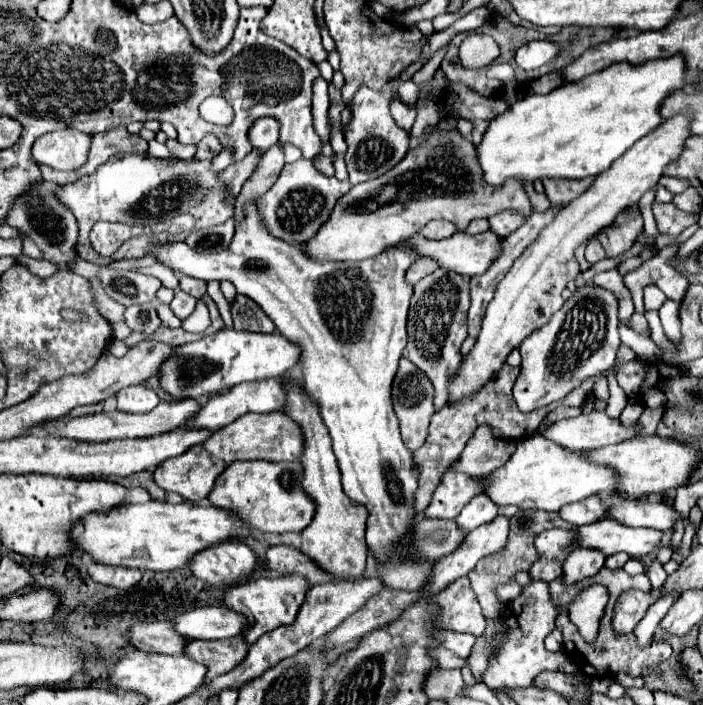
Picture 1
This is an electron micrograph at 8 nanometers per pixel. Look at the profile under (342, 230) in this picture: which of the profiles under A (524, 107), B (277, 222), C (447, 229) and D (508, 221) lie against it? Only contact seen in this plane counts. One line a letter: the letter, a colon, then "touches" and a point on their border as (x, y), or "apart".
A: touches (483, 178)
B: touches (327, 218)
C: touches (441, 219)
D: touches (509, 210)

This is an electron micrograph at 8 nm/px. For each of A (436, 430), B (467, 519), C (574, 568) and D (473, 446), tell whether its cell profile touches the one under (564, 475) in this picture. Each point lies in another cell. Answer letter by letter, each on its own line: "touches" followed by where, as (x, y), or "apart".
A: touches (527, 436)
B: touches (489, 499)
C: apart
D: touches (501, 464)

